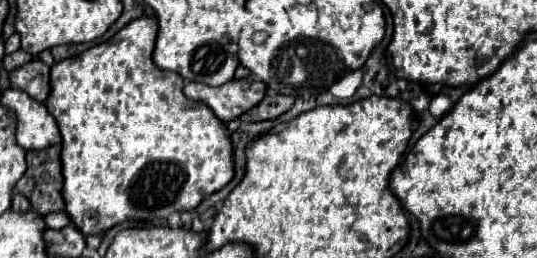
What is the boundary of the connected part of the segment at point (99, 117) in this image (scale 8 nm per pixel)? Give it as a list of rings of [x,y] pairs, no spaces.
[[[138,18],[124,26],[112,42],[94,46],[86,52],[82,52],[78,58],[66,58],[60,60],[52,66],[52,92],[46,100],[46,106],[50,114],[56,118],[60,132],[62,132],[62,174],[64,174],[64,200],[66,200],[66,212],[70,214],[72,222],[82,230],[82,234],[102,234],[110,230],[112,226],[124,222],[124,220],[154,220],[154,218],[168,218],[174,212],[184,212],[184,210],[194,210],[206,196],[222,190],[232,178],[234,178],[234,150],[232,150],[232,140],[226,130],[226,124],[216,118],[216,114],[210,110],[208,104],[204,102],[194,102],[184,96],[184,80],[178,74],[168,74],[162,72],[154,60],[154,44],[156,44],[156,32],[158,32],[158,22],[156,18]]]

